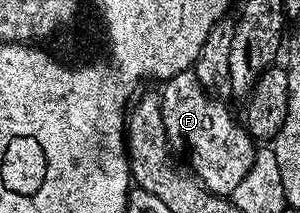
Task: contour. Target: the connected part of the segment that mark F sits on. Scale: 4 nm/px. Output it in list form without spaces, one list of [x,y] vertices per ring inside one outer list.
[[[191,69],[170,75],[168,79],[162,80],[160,87],[163,88],[157,92],[157,98],[168,148],[175,153],[180,151],[187,158],[186,166],[208,191],[224,197],[232,196],[237,185],[241,183],[241,177],[245,177],[245,173],[251,168],[257,150],[246,126],[236,116],[236,120],[231,116],[230,109],[221,100],[210,95],[211,91],[199,83]]]

